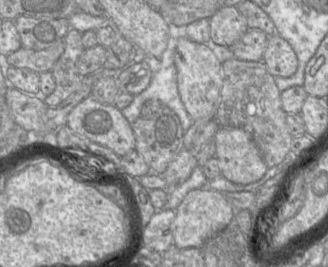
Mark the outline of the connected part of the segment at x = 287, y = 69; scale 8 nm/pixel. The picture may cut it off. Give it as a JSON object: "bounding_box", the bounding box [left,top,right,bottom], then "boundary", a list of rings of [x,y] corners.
{"bounding_box":[262,33,298,78],"boundary":[[[277,33],[269,36],[262,61],[273,77],[289,78],[296,73],[298,68],[298,58],[295,51]]]}

